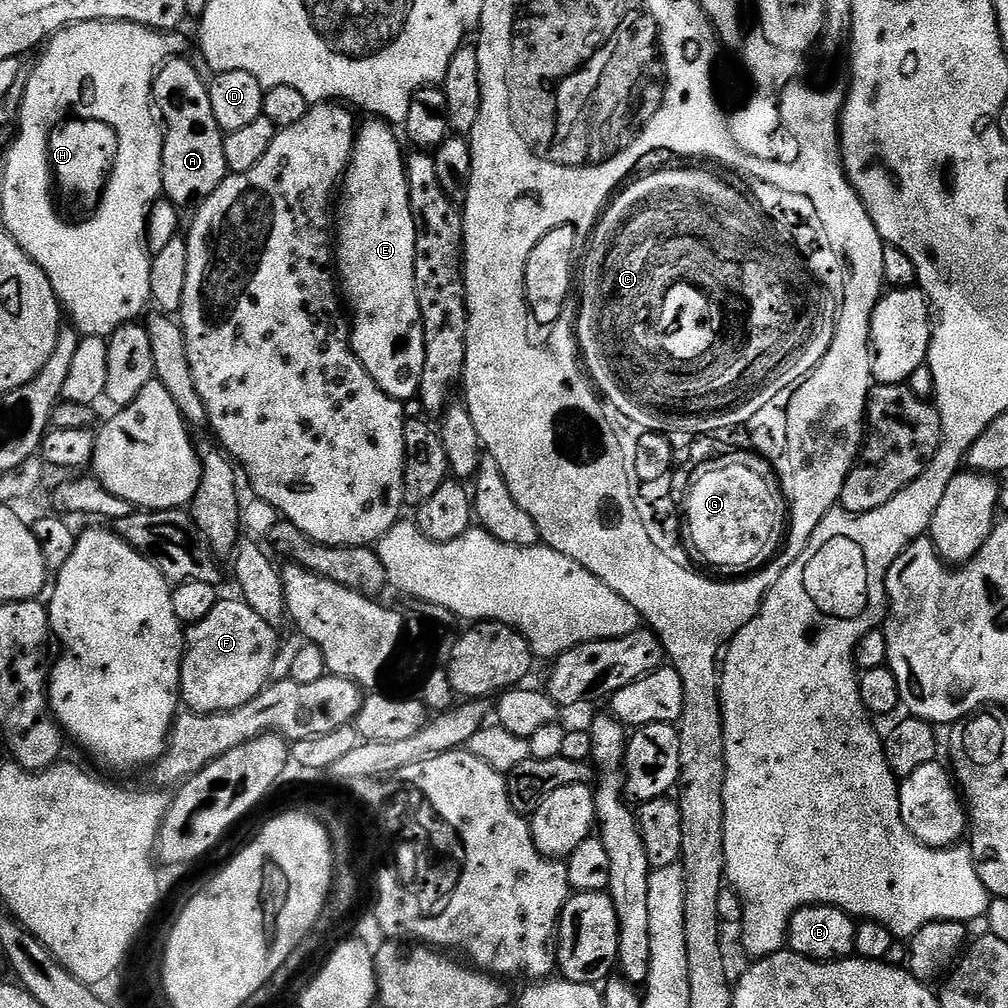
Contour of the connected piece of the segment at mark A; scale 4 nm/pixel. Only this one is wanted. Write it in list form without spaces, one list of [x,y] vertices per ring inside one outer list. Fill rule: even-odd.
[[[173,58],[156,69],[152,77],[150,100],[164,119],[160,146],[160,186],[172,204],[182,206],[203,198],[220,184],[228,172],[222,136],[210,110],[205,77],[196,73],[188,58]]]

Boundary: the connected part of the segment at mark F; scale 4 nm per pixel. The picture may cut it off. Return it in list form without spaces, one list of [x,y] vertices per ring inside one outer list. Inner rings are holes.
[[[217,599],[210,612],[182,636],[184,657],[180,660],[178,696],[184,699],[183,707],[193,712],[228,712],[249,699],[261,683],[260,671],[266,668],[264,651],[272,634],[274,628],[254,614],[242,599]]]

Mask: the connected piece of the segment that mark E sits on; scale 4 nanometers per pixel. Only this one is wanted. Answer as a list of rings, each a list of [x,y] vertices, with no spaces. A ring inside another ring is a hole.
[[[379,118],[365,121],[355,133],[352,154],[342,177],[344,193],[340,196],[336,236],[334,232],[334,264],[340,267],[338,284],[343,299],[345,296],[356,311],[350,335],[353,356],[386,395],[407,402],[418,392],[415,383],[408,384],[408,335],[418,324],[412,287],[416,227],[408,205],[408,175],[405,159],[400,158],[397,133],[392,133],[388,129],[391,127]]]

